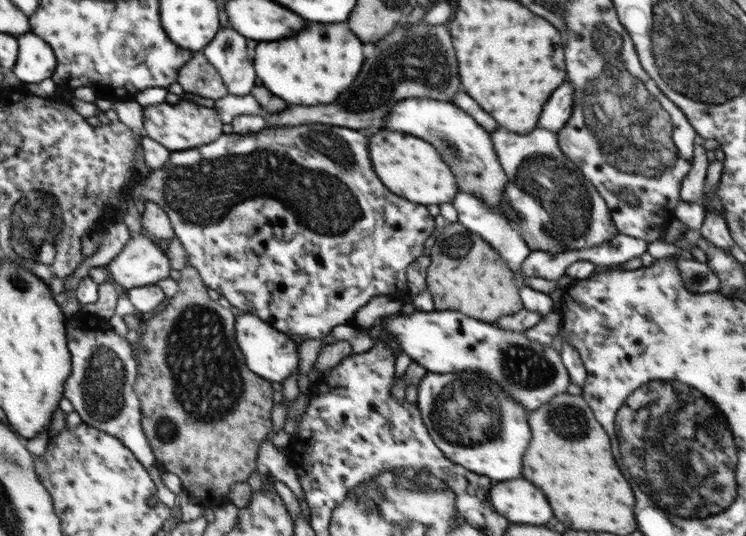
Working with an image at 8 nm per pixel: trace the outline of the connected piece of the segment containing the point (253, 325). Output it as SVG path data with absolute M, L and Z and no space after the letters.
M243 313L236 317L235 322L236 341L246 366L258 376L270 382L284 382L284 379L299 370L298 346L286 335L264 322L258 316Z

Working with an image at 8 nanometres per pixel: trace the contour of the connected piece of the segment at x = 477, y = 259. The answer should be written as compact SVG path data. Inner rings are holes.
M448 223L430 247L430 251L431 263L427 269L427 290L432 294L434 310L460 310L472 318L495 324L498 318L510 316L523 309L524 303L519 295L519 279L510 272L509 265L500 260L502 256L496 253L478 234L459 223ZM458 248L462 250L460 256L456 254Z

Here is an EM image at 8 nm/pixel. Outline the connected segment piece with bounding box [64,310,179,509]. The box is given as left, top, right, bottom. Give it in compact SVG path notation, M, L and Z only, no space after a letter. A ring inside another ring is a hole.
M80 310L68 317L67 321L72 374L64 386L64 397L70 400L82 422L119 438L120 442L134 453L155 483L159 502L170 509L174 508L179 499L178 495L171 492L162 482L163 470L158 466L142 428L140 399L133 387L138 376L136 346L116 334L108 320L88 312Z

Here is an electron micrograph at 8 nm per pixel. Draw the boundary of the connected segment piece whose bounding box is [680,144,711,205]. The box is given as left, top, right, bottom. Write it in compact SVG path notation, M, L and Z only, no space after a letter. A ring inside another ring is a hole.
M695 144L695 154L690 172L684 177L680 185L680 200L682 202L696 202L703 204L706 174L711 164L706 157L706 149L702 144Z

